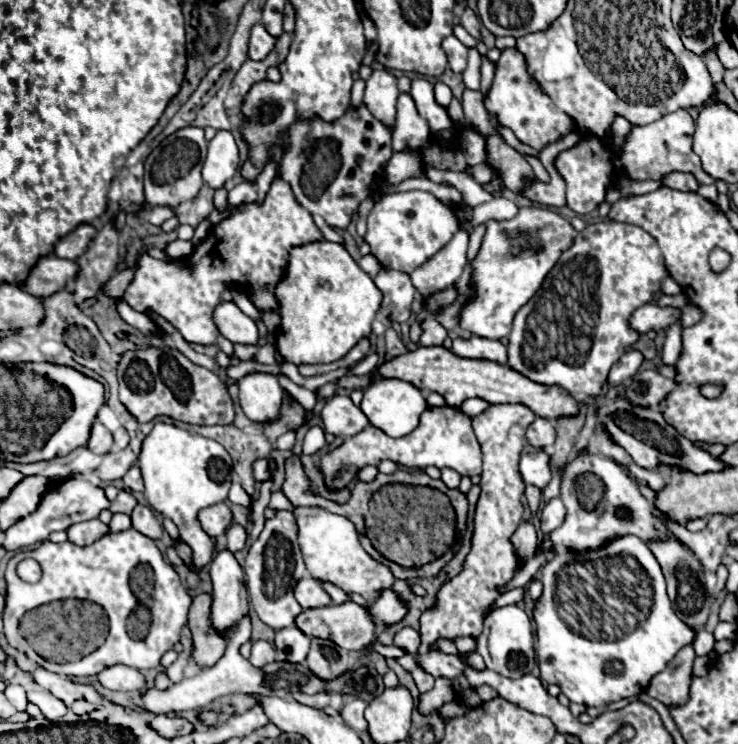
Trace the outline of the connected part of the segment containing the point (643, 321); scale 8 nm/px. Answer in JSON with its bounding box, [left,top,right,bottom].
[629,302,679,332]

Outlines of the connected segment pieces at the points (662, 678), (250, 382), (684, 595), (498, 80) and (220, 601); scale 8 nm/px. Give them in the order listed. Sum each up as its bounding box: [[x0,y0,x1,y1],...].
[[647,646,695,704],[237,372,283,422],[649,538,711,630],[485,48,575,150],[209,550,249,632]]

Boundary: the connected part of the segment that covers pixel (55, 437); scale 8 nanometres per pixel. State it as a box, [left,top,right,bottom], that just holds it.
[27,362,105,462]

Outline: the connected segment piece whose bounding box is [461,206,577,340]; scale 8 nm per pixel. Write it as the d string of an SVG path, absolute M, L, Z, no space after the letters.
M529 206L513 220L487 222L481 250L473 262L475 298L461 312L463 330L481 338L503 338L511 330L515 312L541 288L559 256L573 244L577 230L555 210Z

